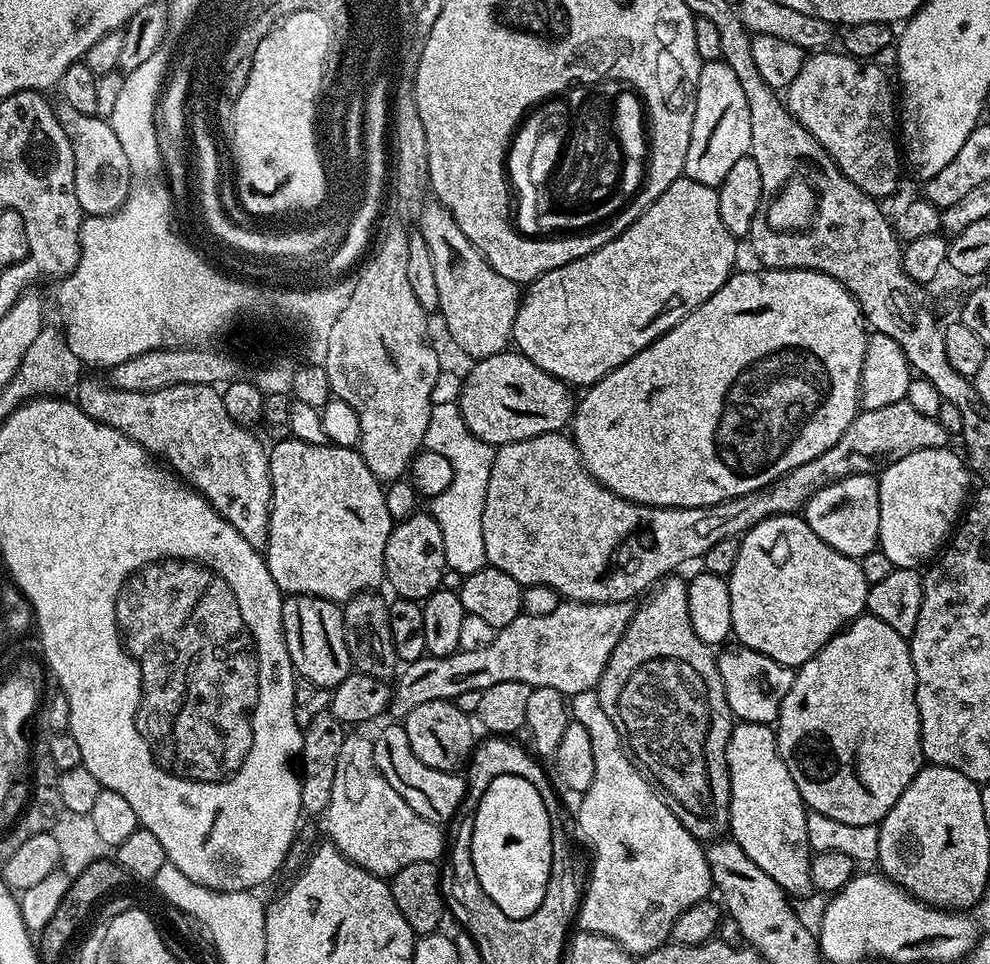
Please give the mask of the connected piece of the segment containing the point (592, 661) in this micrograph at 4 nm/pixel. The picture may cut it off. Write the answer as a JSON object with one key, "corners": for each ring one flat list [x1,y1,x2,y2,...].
{"corners":[[561,602,557,608,550,610,550,614,518,615,505,628,499,629,494,635,496,637,489,644,484,644,481,648,472,648,469,652,457,650,448,656,425,654,420,660,415,660,413,664,407,665,395,681,396,689,391,689,390,712,396,715,393,717,403,718,414,710,414,706,422,706,422,702,455,701,456,696,463,694,466,690,483,692,490,686,498,686,498,682,510,682,511,680,529,684,532,688,550,686,561,692,566,698,571,698,579,692,593,691,600,683,602,674,610,662,610,654,614,650,614,646,618,646,626,626,631,622,633,611,633,605,628,602,622,604]]}

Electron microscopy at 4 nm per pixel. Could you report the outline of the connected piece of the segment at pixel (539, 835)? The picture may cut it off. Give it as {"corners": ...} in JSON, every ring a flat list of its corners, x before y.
{"corners":[[499,776,494,778,494,782,490,782,490,786,486,786,486,794,475,805,475,813,470,821,472,823,474,874,478,874,478,882,482,886,484,893,490,898,490,902,494,902,494,906,498,906,498,910,502,910,502,914,506,914,511,920,521,920,530,914,534,914,534,910,538,910,538,906,542,906,544,901,546,886,550,878,550,866,552,865,552,827,550,826,550,818,546,814,546,806,542,802,538,790,525,776]]}

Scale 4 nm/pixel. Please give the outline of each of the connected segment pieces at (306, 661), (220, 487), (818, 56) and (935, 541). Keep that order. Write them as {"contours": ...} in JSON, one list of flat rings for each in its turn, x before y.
{"contours":[[[285,595,283,601,284,641,297,677,304,679,305,676,312,686,320,690,339,689,349,679,348,672,353,671,352,659,346,646,343,607,337,601,321,596]],[[81,382,74,389,74,400,90,418,126,434,126,438,138,442,138,446,166,462,167,467,185,484,192,485,201,496,205,496,212,509,226,518,226,522,230,522,230,526,234,526,234,530,238,530,238,534,242,534,242,538,246,538,250,546,260,550,267,545,268,519,272,509,269,449,260,445,259,438,252,433,255,431,234,422,234,418,226,414,224,397,213,385,179,384,153,392,131,392,111,386,99,388,96,384]],[[833,50,813,51,811,55,805,59,802,70,798,70,798,78,794,78,794,82,790,82,790,86,786,90,788,112,827,150,830,159,840,167,842,175,852,182,854,186,858,186,864,191,865,195,873,198,888,196,895,190,896,183,900,180,900,168,902,172,902,152,898,147,898,96,894,91,893,81,891,84,887,76,889,73,872,60,857,60,855,56,850,56,843,50,837,50,837,52,832,51]],[[951,447,918,450,879,473,878,548,890,558,893,568,919,569,920,564,927,565,953,535,970,496,970,469,961,453,952,451]]]}

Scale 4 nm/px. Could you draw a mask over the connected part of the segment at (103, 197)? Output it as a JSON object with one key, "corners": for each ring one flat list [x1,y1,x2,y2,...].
{"corners":[[75,113,74,186,81,211,88,216,108,216,124,204,132,186,132,172,127,155,109,121,97,115]]}

